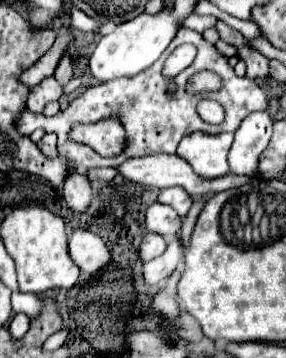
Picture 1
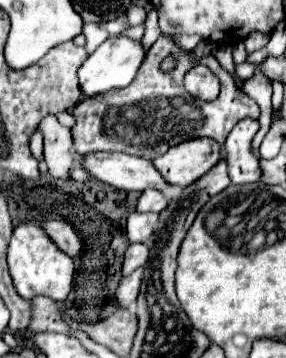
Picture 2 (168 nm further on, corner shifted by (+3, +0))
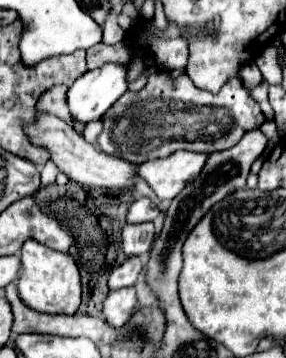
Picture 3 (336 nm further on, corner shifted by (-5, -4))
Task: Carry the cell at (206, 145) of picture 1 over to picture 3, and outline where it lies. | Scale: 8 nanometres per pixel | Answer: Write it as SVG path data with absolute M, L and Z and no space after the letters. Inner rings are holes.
M176 151L164 159L146 161L138 167L138 175L154 189L160 199L174 199L200 175L206 161L208 153Z

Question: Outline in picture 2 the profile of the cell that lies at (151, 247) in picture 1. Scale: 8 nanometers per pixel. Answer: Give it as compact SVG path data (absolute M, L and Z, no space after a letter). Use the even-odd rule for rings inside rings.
M132 243L126 249L124 261L122 261L122 275L130 275L138 267L144 267L148 263L148 247L144 243Z

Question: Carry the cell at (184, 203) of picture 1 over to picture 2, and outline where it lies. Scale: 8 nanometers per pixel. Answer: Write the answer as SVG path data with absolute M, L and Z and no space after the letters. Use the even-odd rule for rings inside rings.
M146 189L146 191L142 191L140 199L136 201L136 211L140 211L140 213L148 213L148 211L160 213L166 205L168 205L168 199L160 191Z

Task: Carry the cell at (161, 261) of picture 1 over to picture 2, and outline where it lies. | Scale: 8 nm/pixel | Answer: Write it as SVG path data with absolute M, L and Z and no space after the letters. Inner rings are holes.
M136 269L134 273L130 273L128 277L122 277L116 293L114 293L114 299L120 307L128 307L130 303L136 301L138 297L138 291L140 291L140 281L142 281L142 271L144 269Z

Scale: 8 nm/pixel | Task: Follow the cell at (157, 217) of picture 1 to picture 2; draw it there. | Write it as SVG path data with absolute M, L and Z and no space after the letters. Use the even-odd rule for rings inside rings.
M130 213L126 223L126 237L130 243L144 243L156 229L156 213Z

